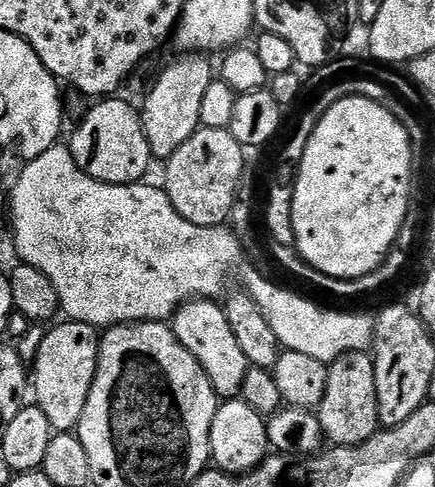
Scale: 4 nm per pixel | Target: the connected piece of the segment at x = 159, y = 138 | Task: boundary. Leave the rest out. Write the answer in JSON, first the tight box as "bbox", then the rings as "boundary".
{"bbox":[141,53,213,161],"boundary":[[[187,53],[176,63],[171,63],[159,75],[159,80],[151,87],[151,92],[143,99],[143,107],[141,106],[141,118],[143,120],[143,128],[145,129],[145,137],[149,141],[149,149],[152,156],[156,160],[166,161],[173,153],[177,151],[185,143],[189,141],[189,137],[193,137],[193,133],[198,131],[201,126],[201,101],[205,97],[205,89],[209,89],[209,85],[213,81],[213,63],[211,67],[210,58],[204,57],[199,53]]]}

